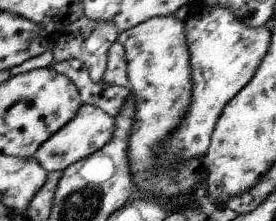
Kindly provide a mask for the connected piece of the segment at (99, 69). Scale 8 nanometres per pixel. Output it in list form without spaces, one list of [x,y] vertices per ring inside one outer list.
[[[87,18],[75,20],[64,25],[53,34],[54,46],[51,48],[53,62],[76,59],[82,63],[82,67],[87,69],[88,76],[98,83],[102,79],[102,73],[106,66],[106,53],[109,46],[117,39],[115,26],[111,22],[93,21]]]

